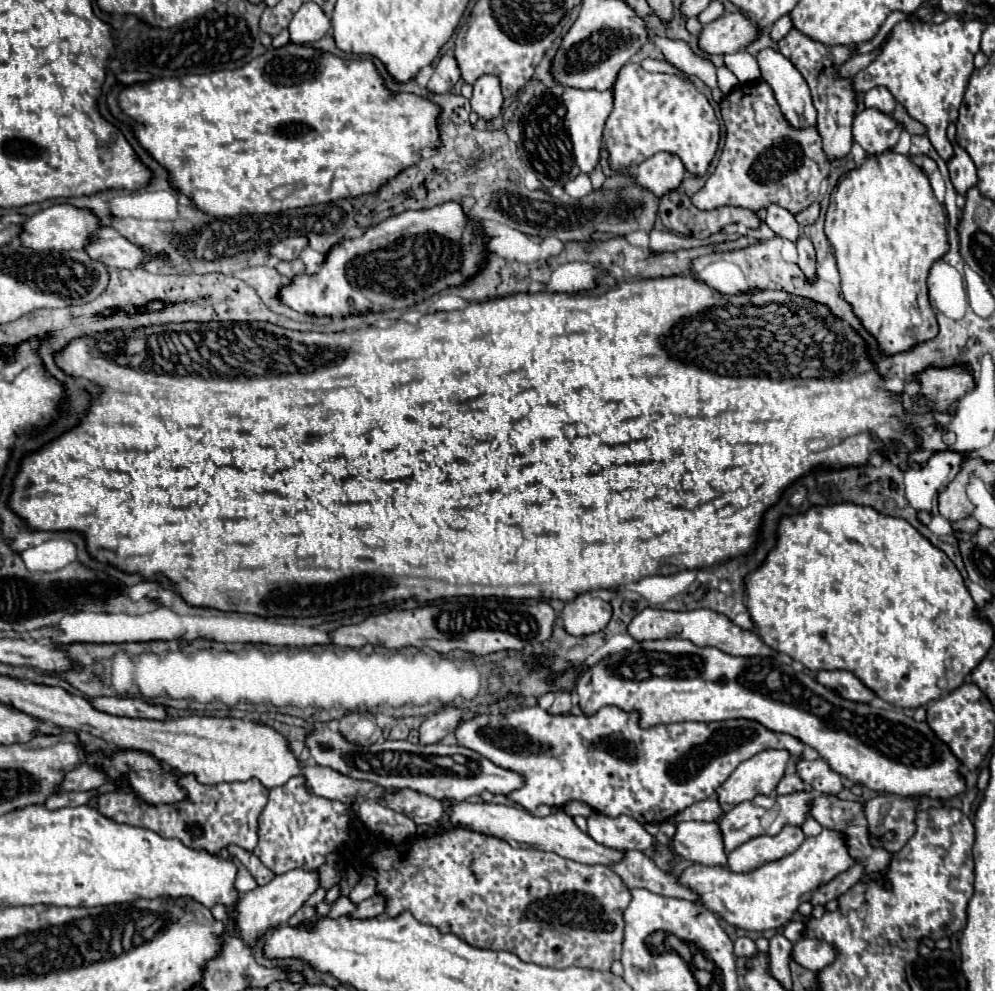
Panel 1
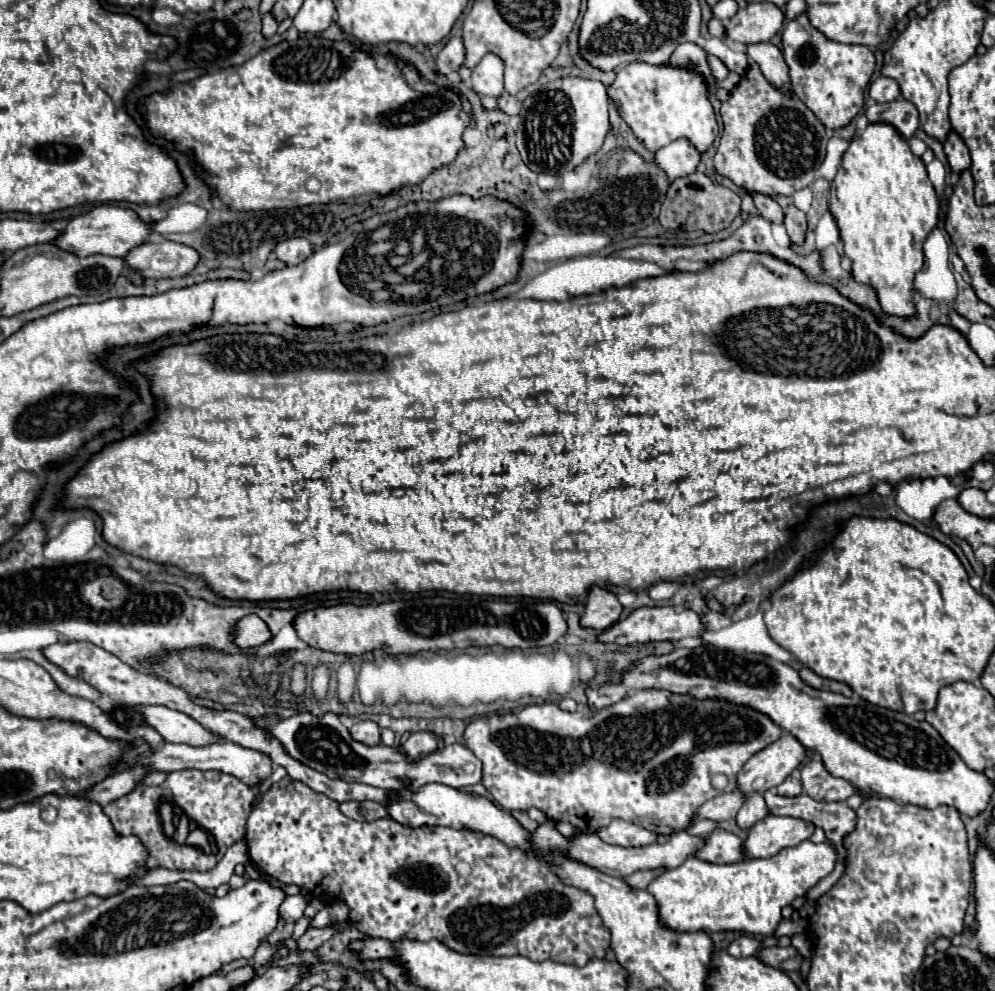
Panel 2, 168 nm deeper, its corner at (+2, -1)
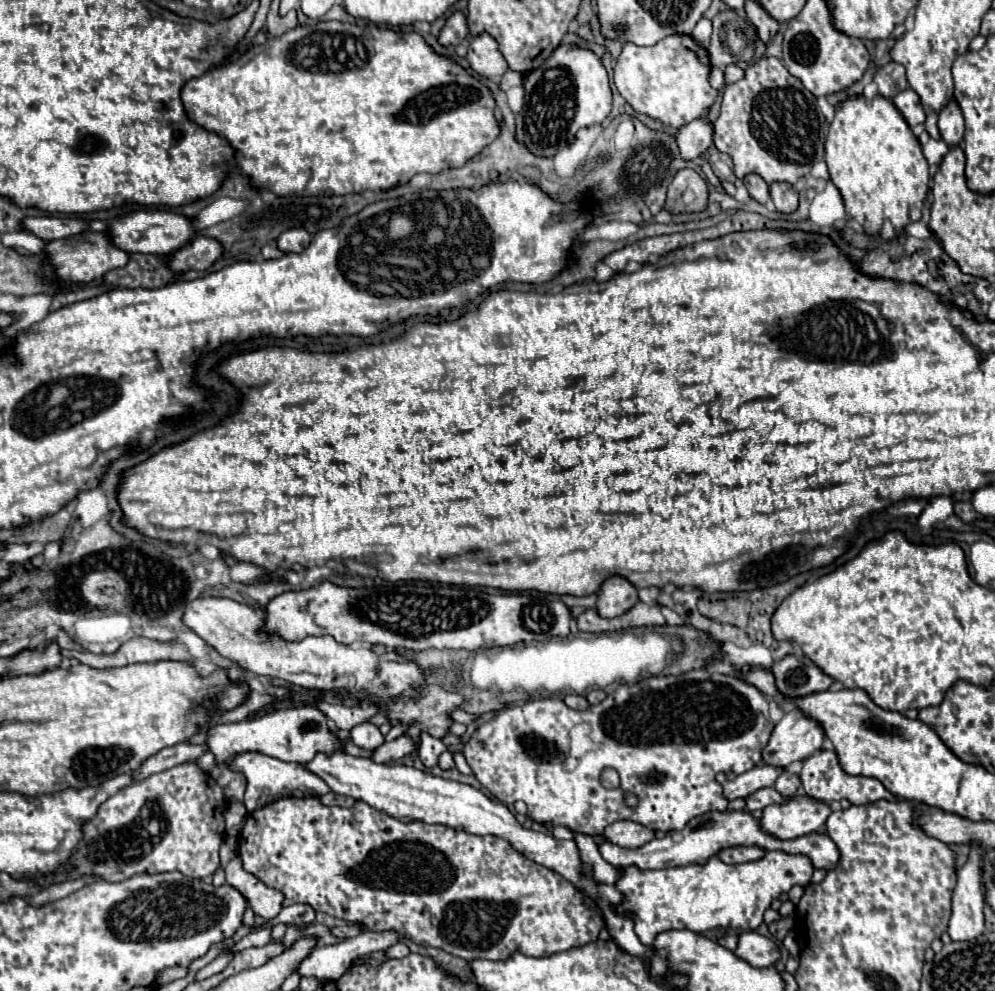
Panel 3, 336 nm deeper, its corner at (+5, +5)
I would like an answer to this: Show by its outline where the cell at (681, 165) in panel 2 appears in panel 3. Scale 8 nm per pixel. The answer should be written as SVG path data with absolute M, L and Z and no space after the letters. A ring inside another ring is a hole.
M707 119L691 121L679 129L677 143L683 159L695 159L713 145L713 125Z

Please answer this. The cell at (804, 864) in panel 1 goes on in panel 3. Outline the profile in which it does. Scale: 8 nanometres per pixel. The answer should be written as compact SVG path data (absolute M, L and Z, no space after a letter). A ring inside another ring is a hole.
M781 851L767 853L761 861L727 865L719 857L711 857L707 865L685 865L645 871L635 865L621 867L617 889L625 897L625 909L633 909L637 917L635 933L643 945L651 945L655 935L669 929L757 929L763 913L779 893L793 885L805 887L811 881L813 865L805 855L787 855Z

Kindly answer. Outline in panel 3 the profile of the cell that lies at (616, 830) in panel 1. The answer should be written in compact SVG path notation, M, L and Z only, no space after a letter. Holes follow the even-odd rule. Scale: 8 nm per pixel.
M615 821L605 829L603 837L619 847L637 849L637 847L649 843L655 837L655 833L635 821Z

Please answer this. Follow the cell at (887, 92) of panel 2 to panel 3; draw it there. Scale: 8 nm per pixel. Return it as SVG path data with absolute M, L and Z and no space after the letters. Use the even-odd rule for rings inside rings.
M895 61L879 67L879 71L875 75L875 83L879 87L879 93L887 99L895 97L897 93L901 93L903 89L909 87L907 77L905 77L905 67Z

